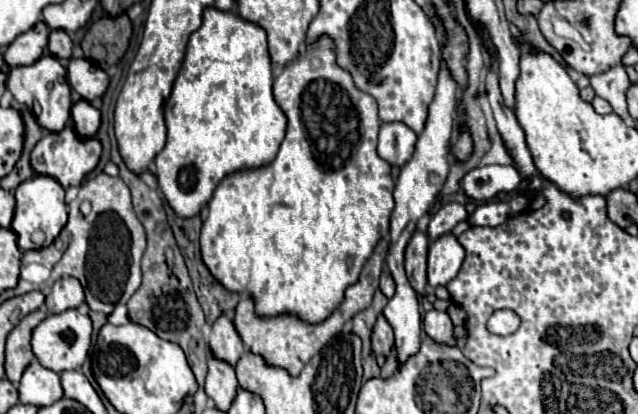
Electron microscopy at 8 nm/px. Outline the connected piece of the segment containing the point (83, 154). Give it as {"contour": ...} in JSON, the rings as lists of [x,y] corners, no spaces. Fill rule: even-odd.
{"contour":[[[64,127],[62,131],[48,133],[38,141],[38,145],[30,153],[30,165],[32,165],[34,173],[54,177],[64,189],[72,187],[72,185],[78,187],[82,183],[82,179],[90,171],[96,169],[98,159],[100,159],[100,151],[102,151],[102,147],[100,147],[100,141],[96,137],[80,139],[72,127]]]}

